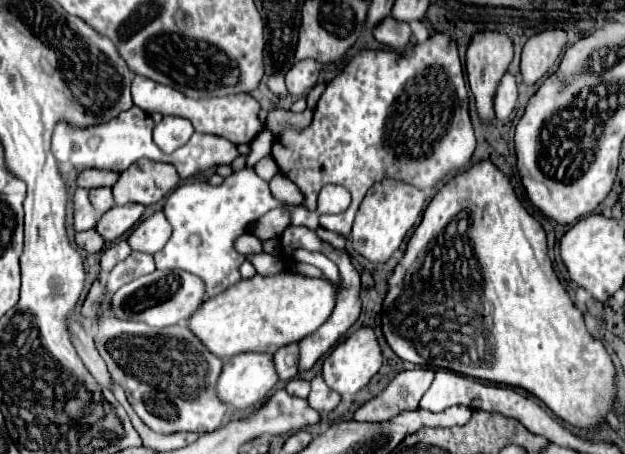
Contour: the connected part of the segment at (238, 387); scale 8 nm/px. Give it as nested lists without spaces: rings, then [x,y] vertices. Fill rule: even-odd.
[[[246,353],[224,361],[220,379],[216,383],[216,393],[222,403],[230,405],[234,411],[246,413],[250,409],[256,409],[268,397],[270,389],[276,383],[278,383],[278,375],[272,365],[272,353]]]

